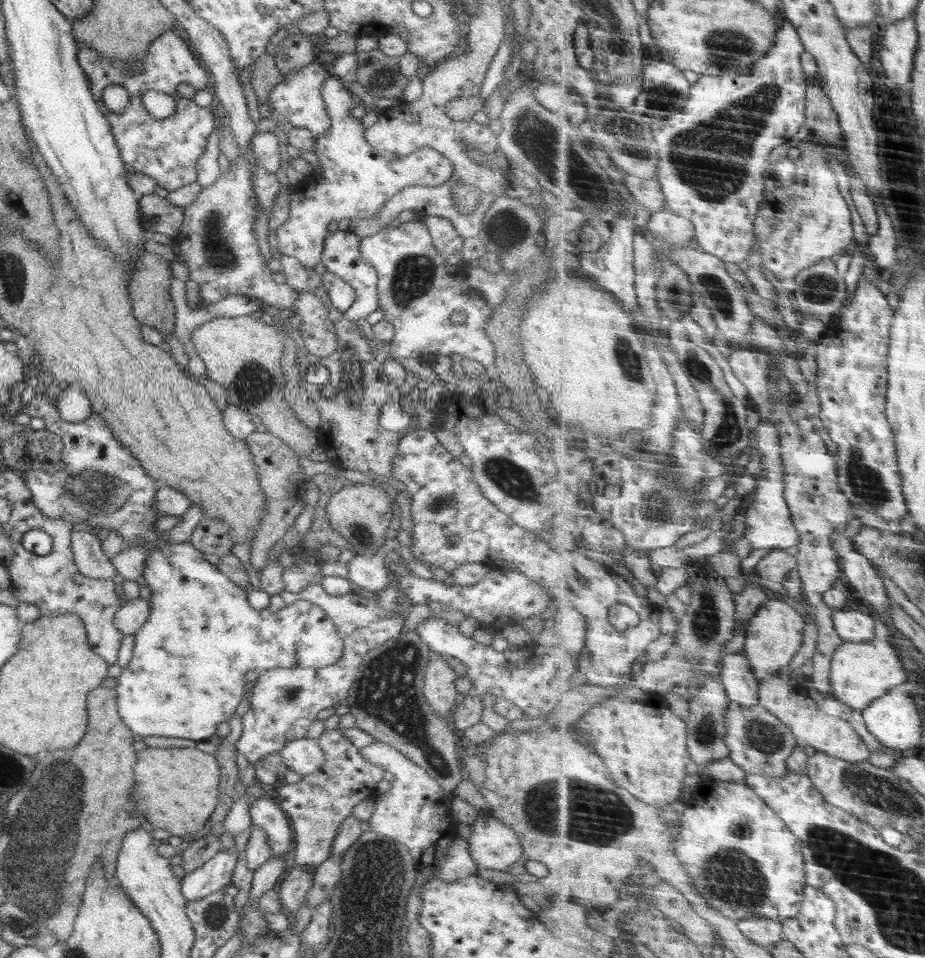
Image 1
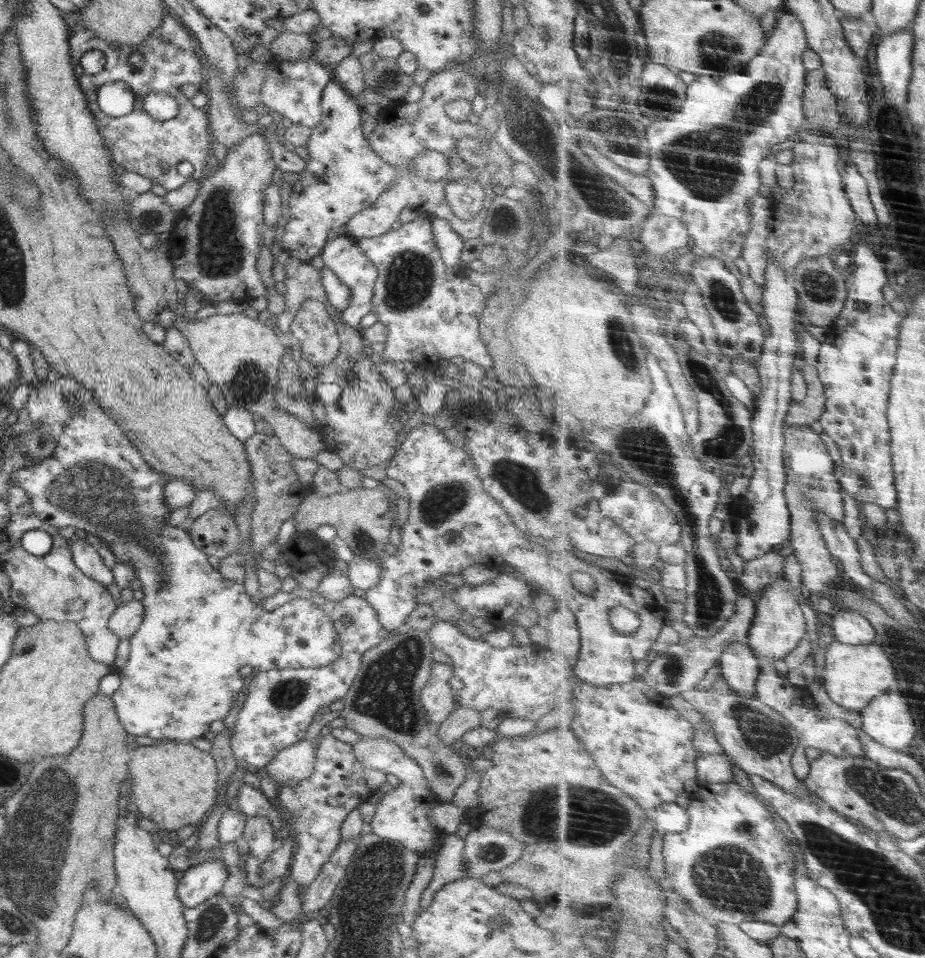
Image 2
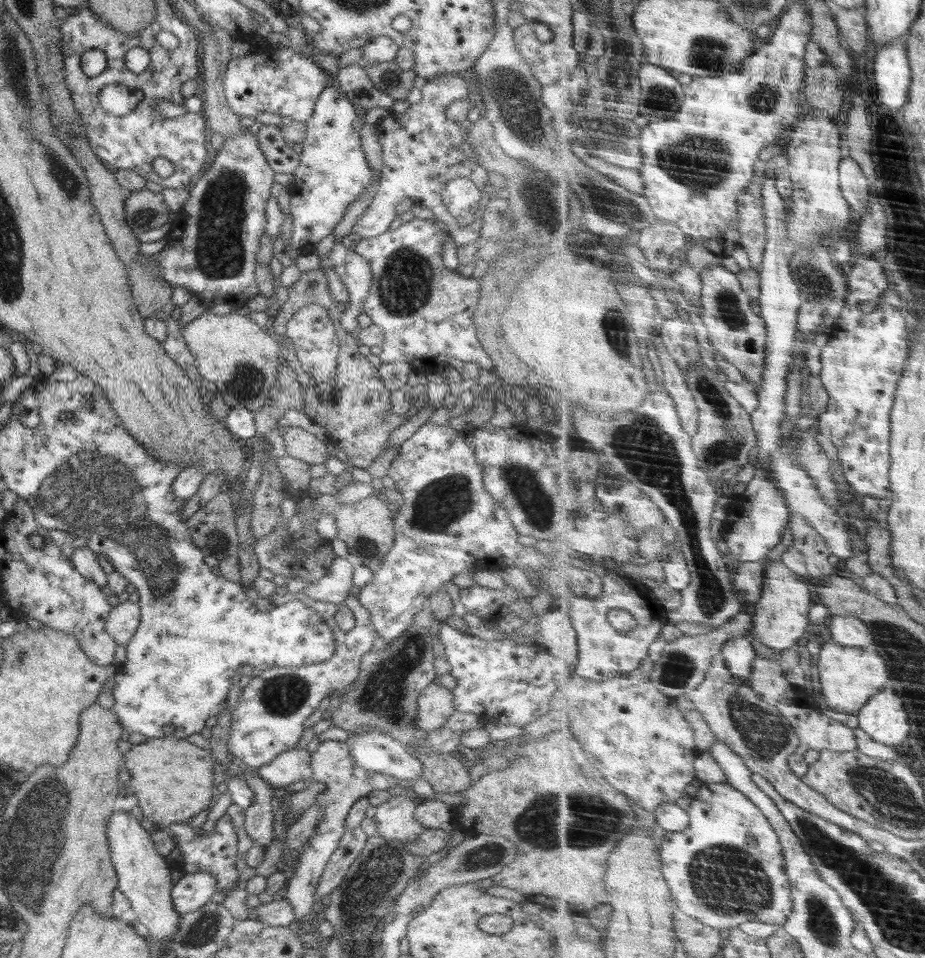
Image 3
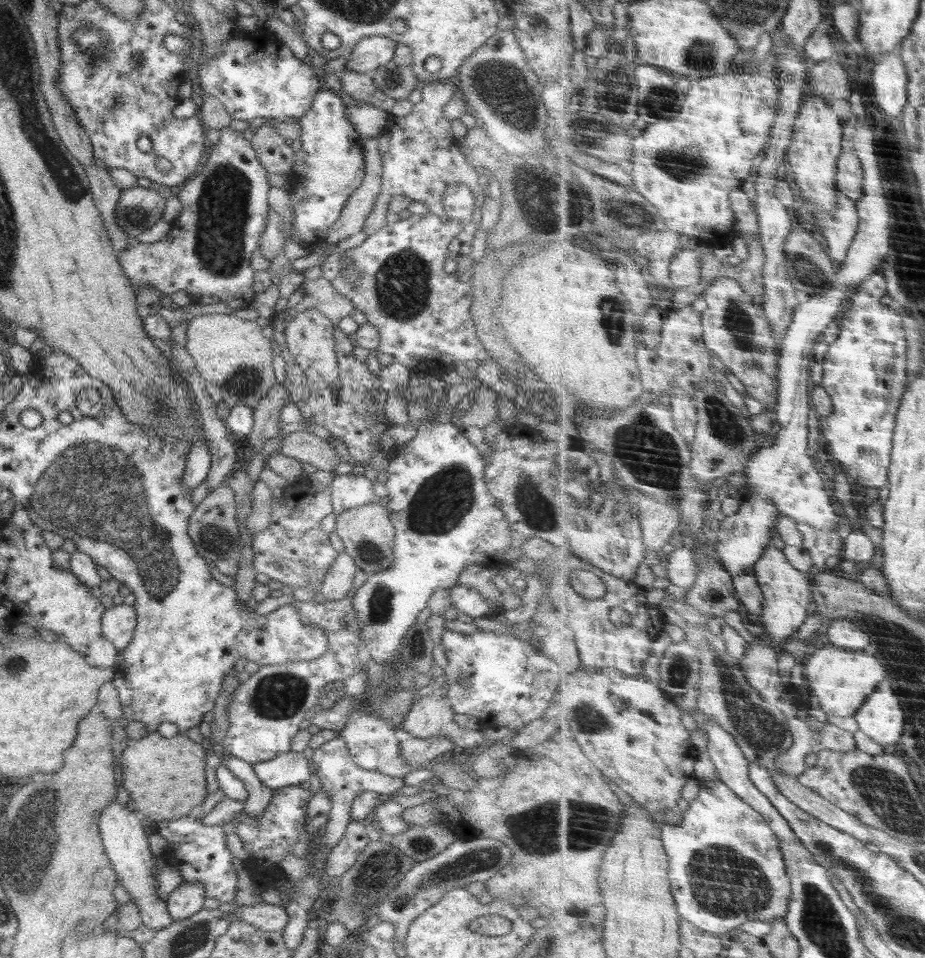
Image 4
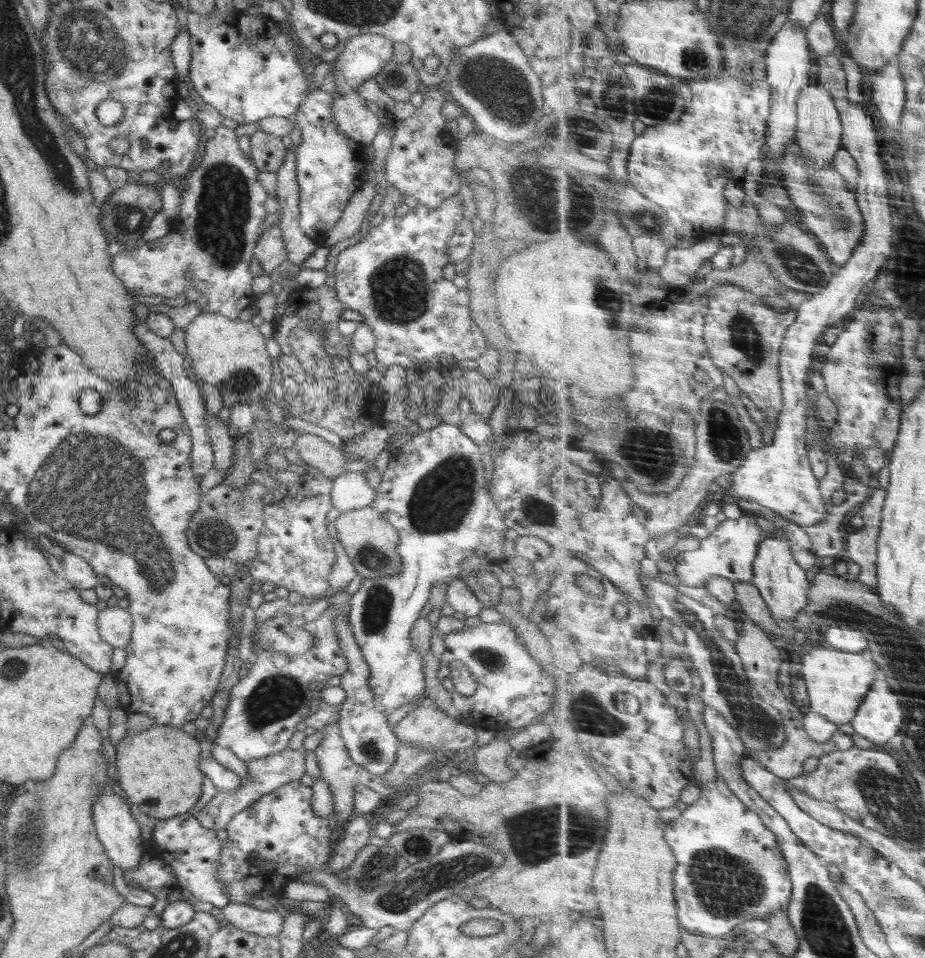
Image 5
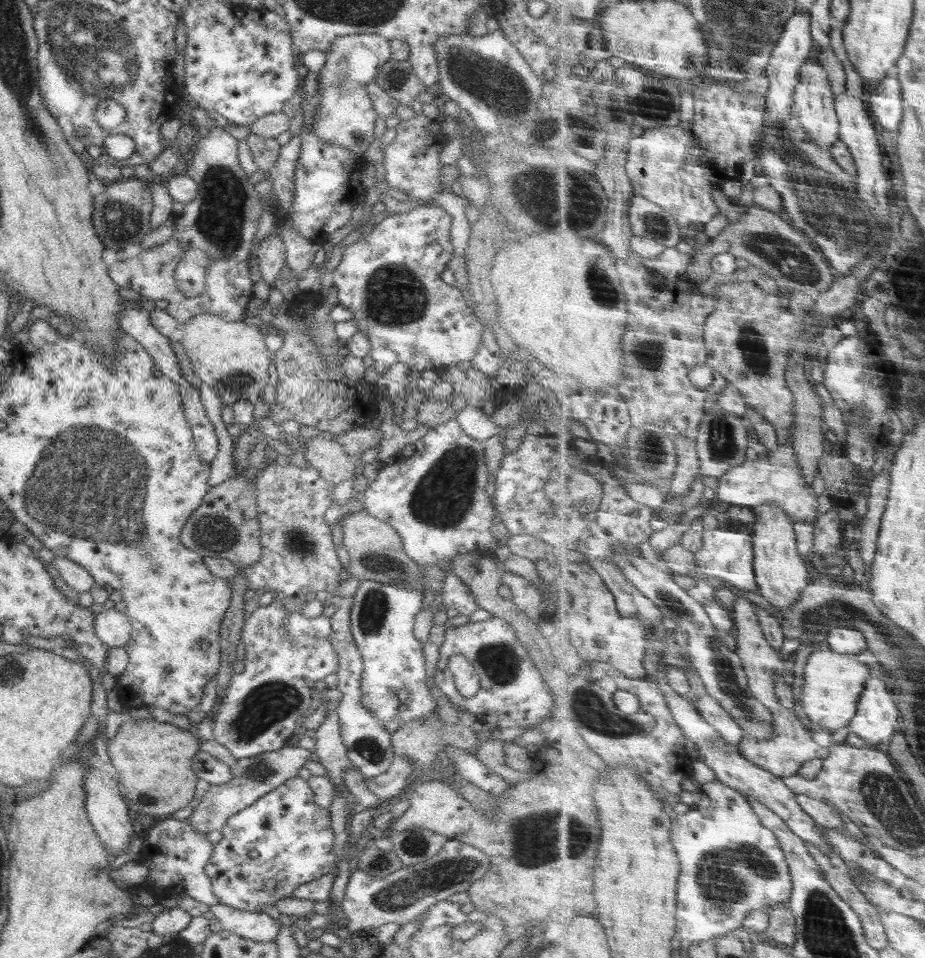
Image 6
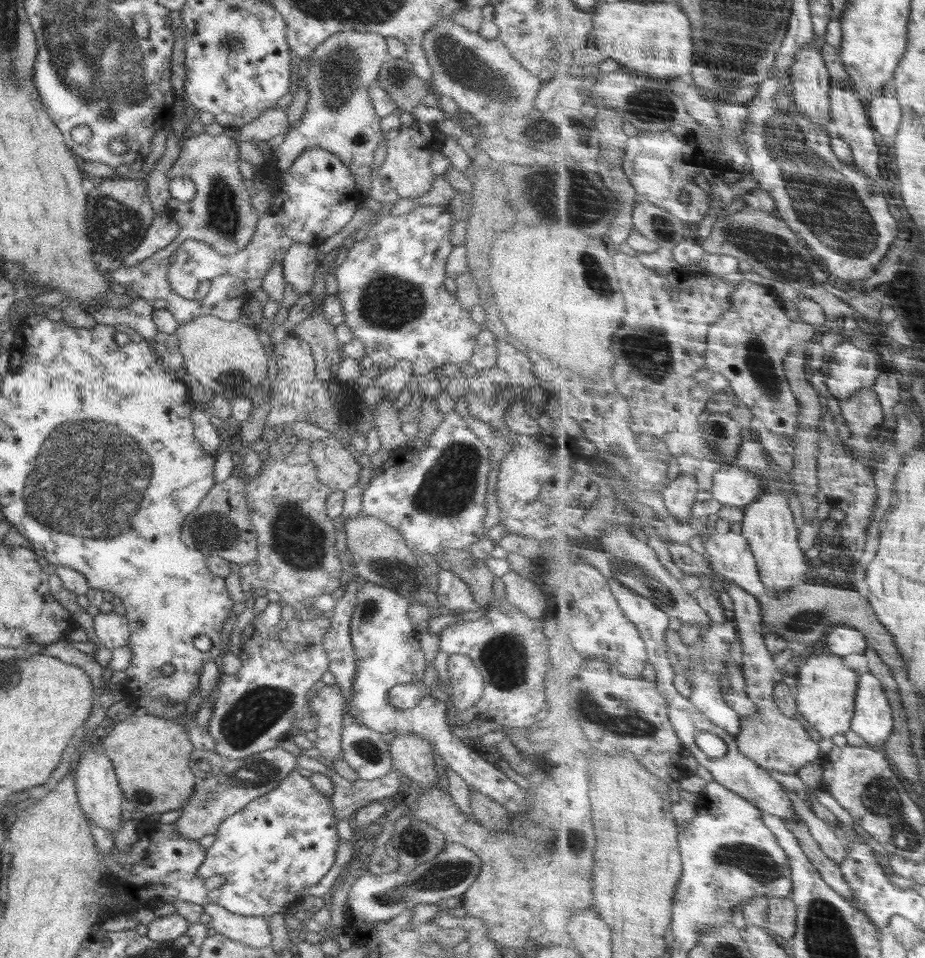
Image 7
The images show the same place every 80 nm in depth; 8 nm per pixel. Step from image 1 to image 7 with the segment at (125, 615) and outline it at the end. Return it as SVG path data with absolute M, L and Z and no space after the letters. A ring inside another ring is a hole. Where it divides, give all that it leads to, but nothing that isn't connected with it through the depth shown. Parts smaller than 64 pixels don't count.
M98 612L95 619L96 638L108 648L118 648L128 644L131 631L128 620L115 612L102 614Z

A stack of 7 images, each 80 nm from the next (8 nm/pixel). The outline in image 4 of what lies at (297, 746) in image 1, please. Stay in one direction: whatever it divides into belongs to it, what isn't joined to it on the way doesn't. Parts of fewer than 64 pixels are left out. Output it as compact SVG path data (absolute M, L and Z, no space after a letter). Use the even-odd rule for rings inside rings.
M290 750L272 757L272 760L253 764L253 769L264 786L275 790L309 780L310 769L307 762L302 752Z

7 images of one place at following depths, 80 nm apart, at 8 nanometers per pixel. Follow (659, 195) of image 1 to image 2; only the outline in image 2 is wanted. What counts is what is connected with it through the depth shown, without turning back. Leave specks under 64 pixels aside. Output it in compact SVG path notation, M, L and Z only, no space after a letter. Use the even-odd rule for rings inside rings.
M582 144L584 152L588 152L588 156L592 156L592 160L606 170L614 180L624 185L632 194L641 198L644 202L652 205L653 200L657 197L654 190L654 183L648 175L637 173L616 164L612 159L606 158L604 154L600 154L600 150L594 144Z

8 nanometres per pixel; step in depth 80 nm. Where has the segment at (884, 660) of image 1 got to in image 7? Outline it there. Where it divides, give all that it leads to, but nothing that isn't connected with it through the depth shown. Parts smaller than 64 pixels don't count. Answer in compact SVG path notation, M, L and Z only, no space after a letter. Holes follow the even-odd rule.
M811 651L800 665L798 678L793 683L798 712L826 738L845 735L852 730L855 719L861 676L844 664L844 656Z

